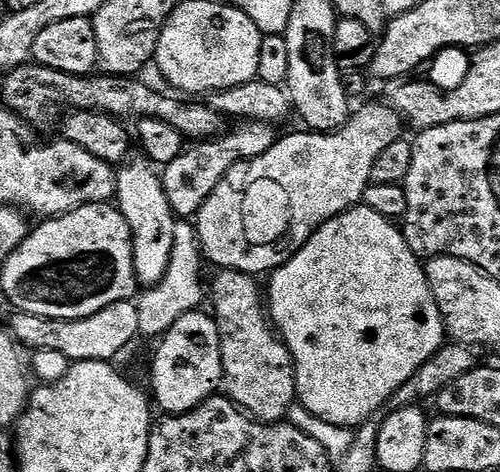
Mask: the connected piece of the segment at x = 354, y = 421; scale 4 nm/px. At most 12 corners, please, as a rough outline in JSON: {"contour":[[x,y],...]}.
{"contour":[[364,204],[267,282],[297,402],[356,428],[447,335]]}

